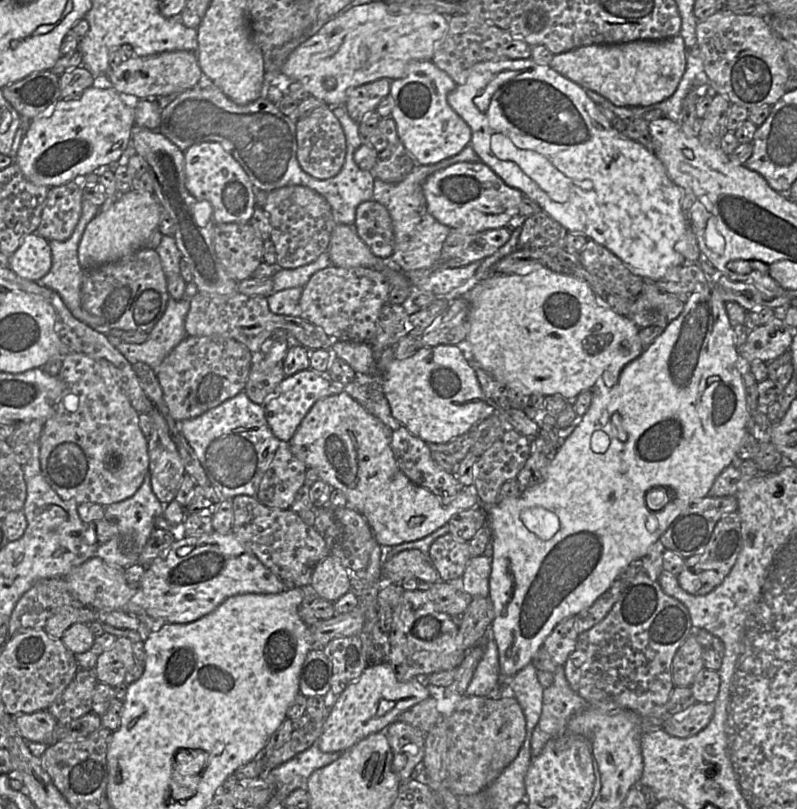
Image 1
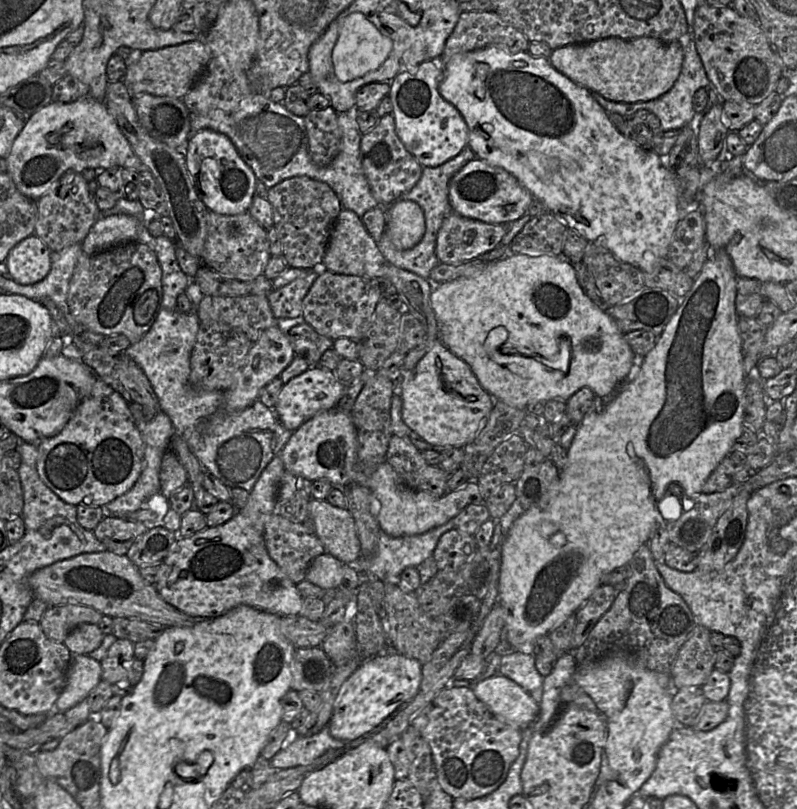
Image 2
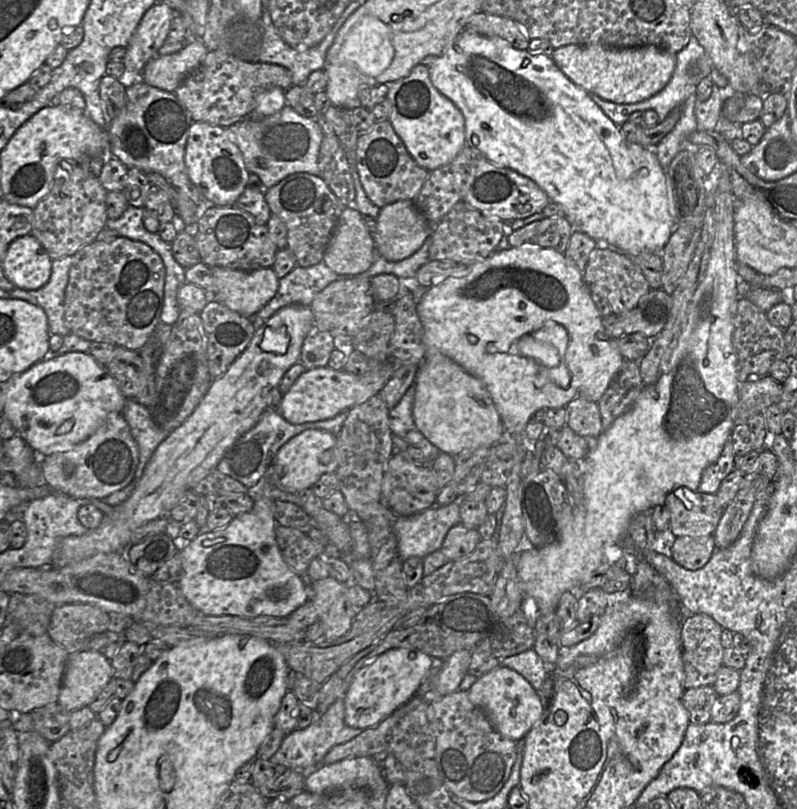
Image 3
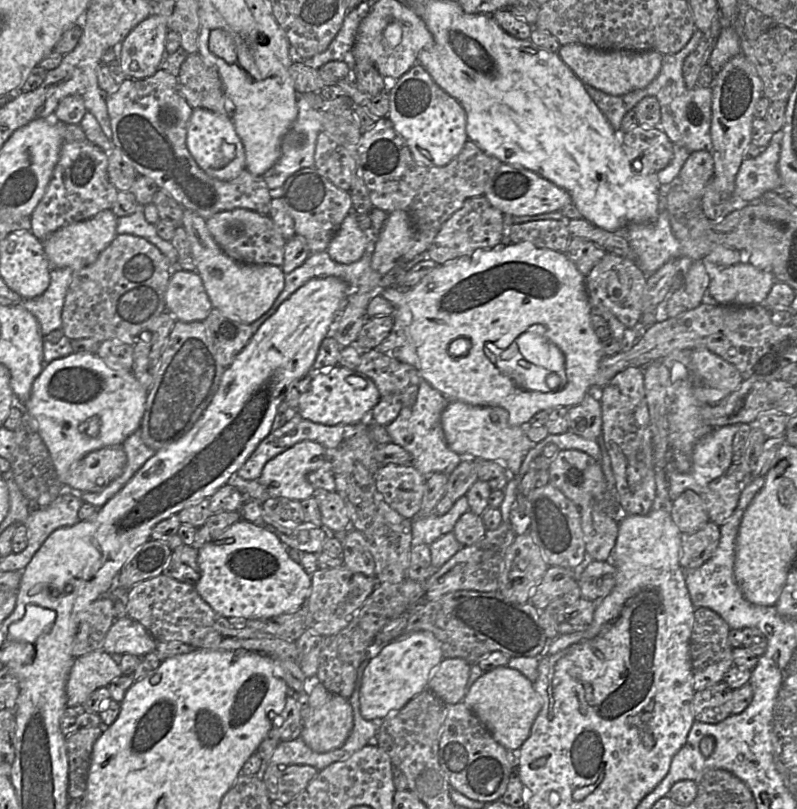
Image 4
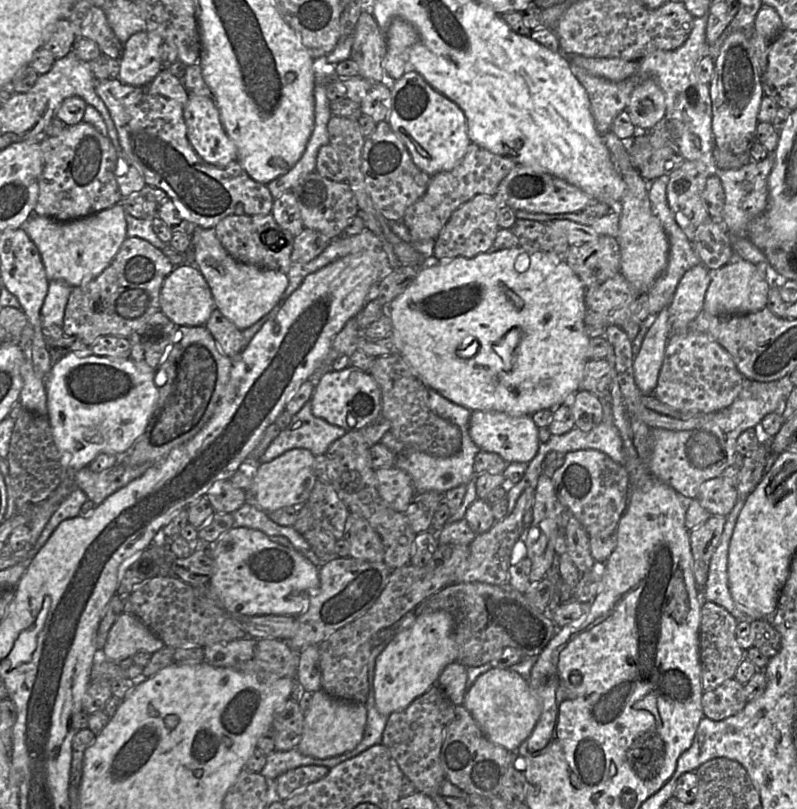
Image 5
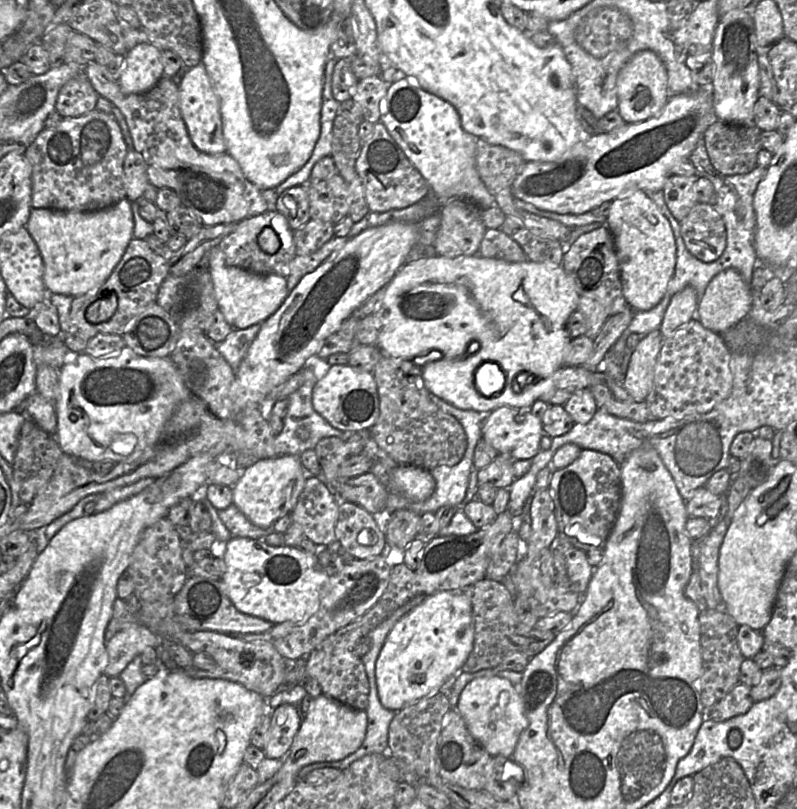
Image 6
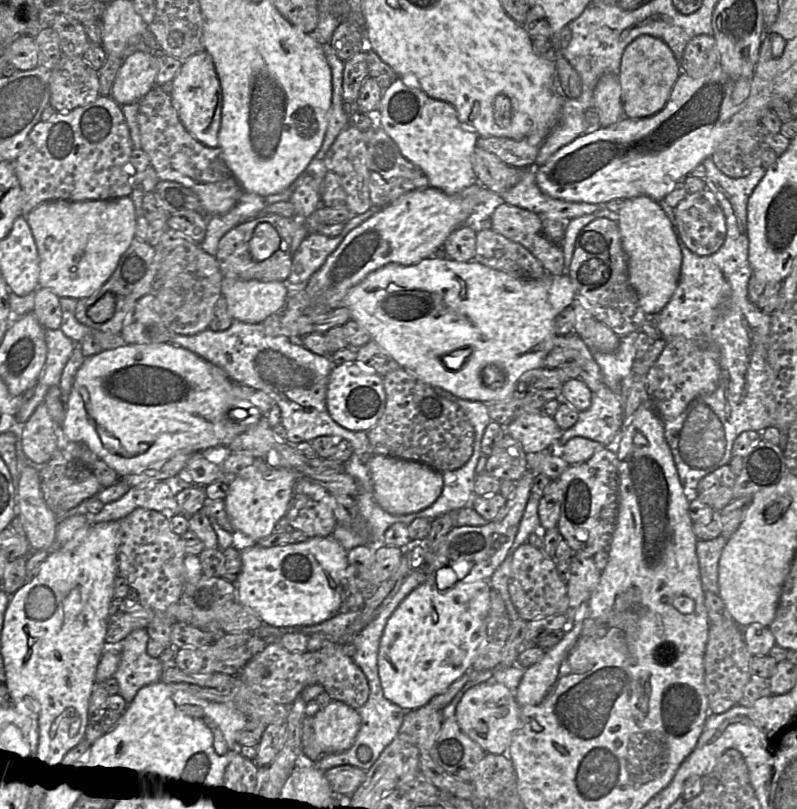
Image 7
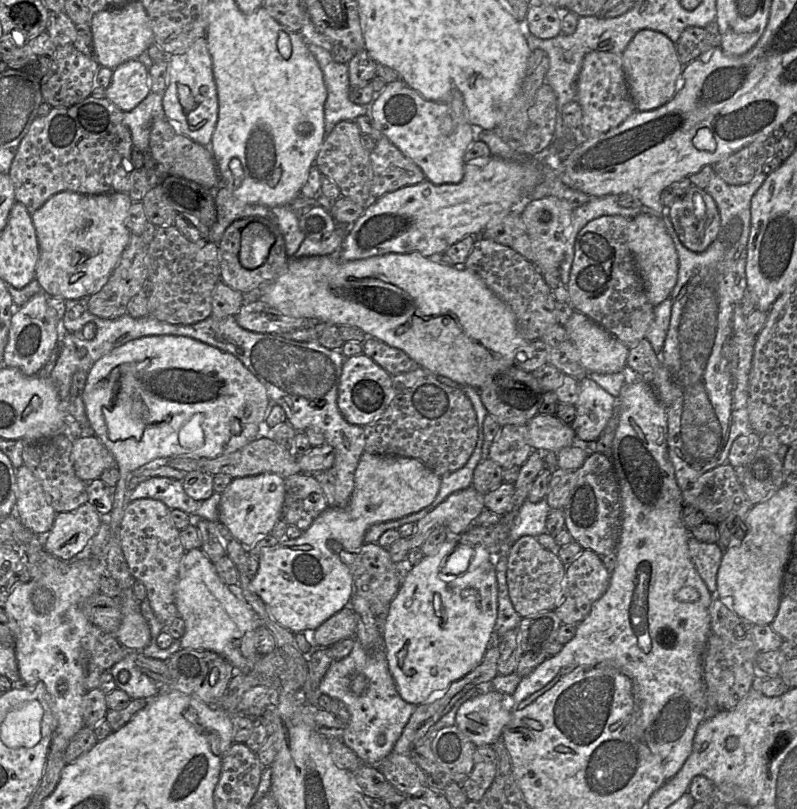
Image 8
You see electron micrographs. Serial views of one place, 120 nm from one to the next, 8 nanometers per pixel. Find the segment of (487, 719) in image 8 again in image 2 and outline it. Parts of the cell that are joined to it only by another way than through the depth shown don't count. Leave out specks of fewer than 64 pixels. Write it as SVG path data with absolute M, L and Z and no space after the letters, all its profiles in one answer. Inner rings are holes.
M501 674L471 683L476 697L502 722L524 730L538 718L540 704L516 682Z

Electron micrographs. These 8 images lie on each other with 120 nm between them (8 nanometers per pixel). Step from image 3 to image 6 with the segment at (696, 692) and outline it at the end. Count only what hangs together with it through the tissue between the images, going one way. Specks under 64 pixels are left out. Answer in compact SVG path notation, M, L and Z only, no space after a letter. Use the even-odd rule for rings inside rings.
M739 682L715 705L705 708L705 717L714 721L724 721L748 712L753 703L751 687Z

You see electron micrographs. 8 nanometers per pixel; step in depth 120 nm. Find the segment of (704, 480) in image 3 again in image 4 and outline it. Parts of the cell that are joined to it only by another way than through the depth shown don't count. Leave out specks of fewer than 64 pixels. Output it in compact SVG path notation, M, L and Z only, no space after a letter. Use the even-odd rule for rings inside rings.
M739 424L714 428L695 444L689 472L668 473L671 501L674 501L686 490L703 495L712 480L726 474L732 464L733 438L738 429Z

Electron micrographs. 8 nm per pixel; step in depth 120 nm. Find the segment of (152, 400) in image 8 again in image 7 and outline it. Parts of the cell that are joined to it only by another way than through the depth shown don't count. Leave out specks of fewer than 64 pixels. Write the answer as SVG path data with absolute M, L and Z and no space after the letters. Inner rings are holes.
M169 342L157 344L126 344L114 349L104 350L98 354L85 358L75 375L73 386L69 394L65 419L61 424L61 434L63 441L85 443L99 459L106 462L117 472L119 477L122 477L137 472L154 462L168 459L177 454L195 455L215 447L227 447L237 435L246 431L250 426L258 423L262 416L266 416L274 404L274 400L267 393L235 382L222 368L186 348ZM235 408L248 410L248 417L243 420L232 419L229 413Z

